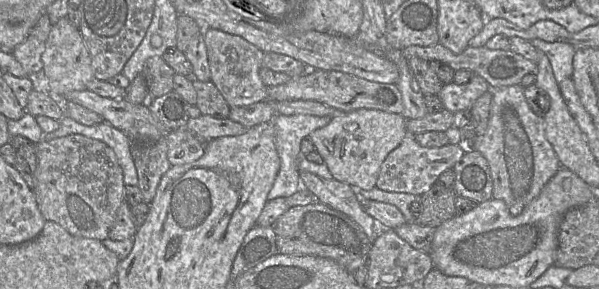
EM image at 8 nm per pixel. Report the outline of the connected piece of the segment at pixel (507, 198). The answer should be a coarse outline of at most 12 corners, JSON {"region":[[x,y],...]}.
{"region":[[520,84],[492,90],[492,197],[519,215],[561,167]]}

